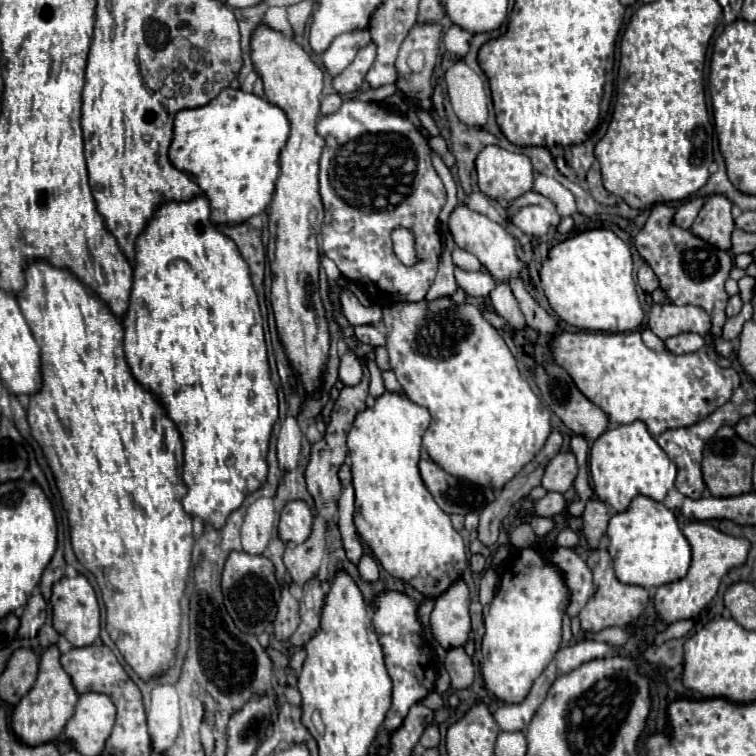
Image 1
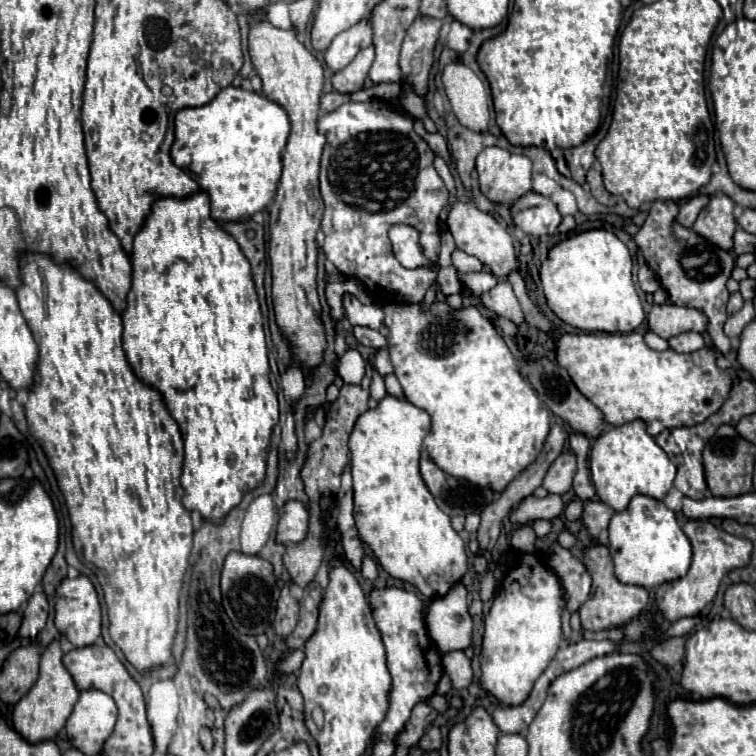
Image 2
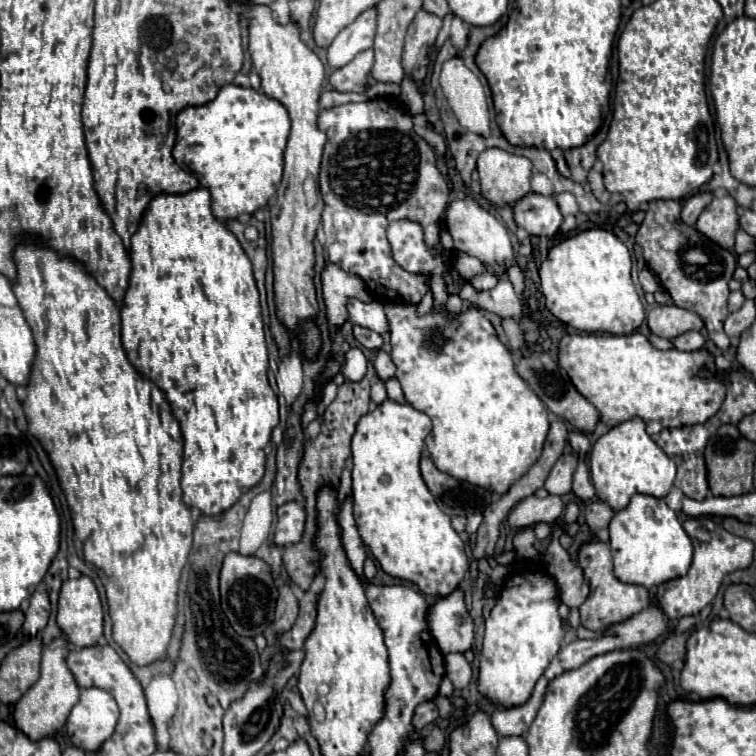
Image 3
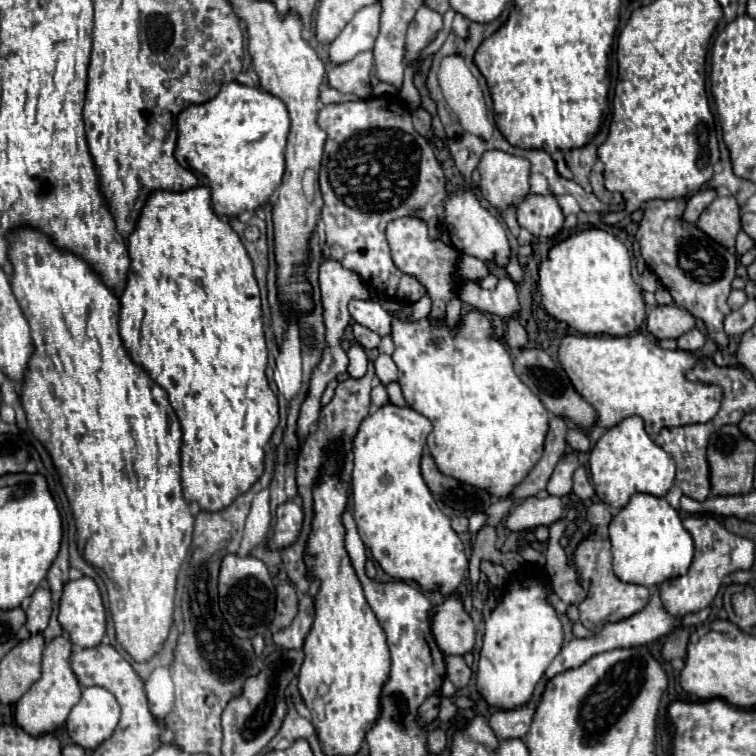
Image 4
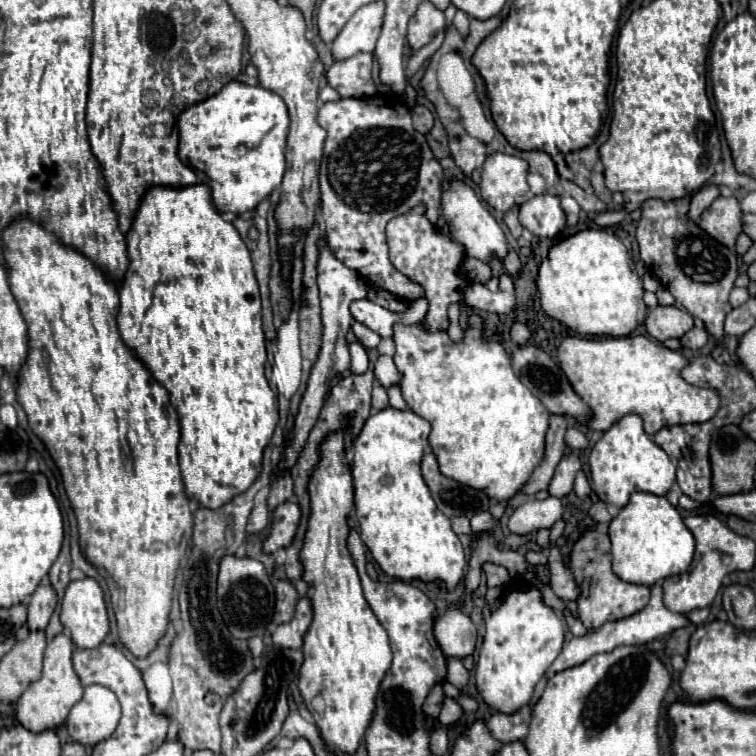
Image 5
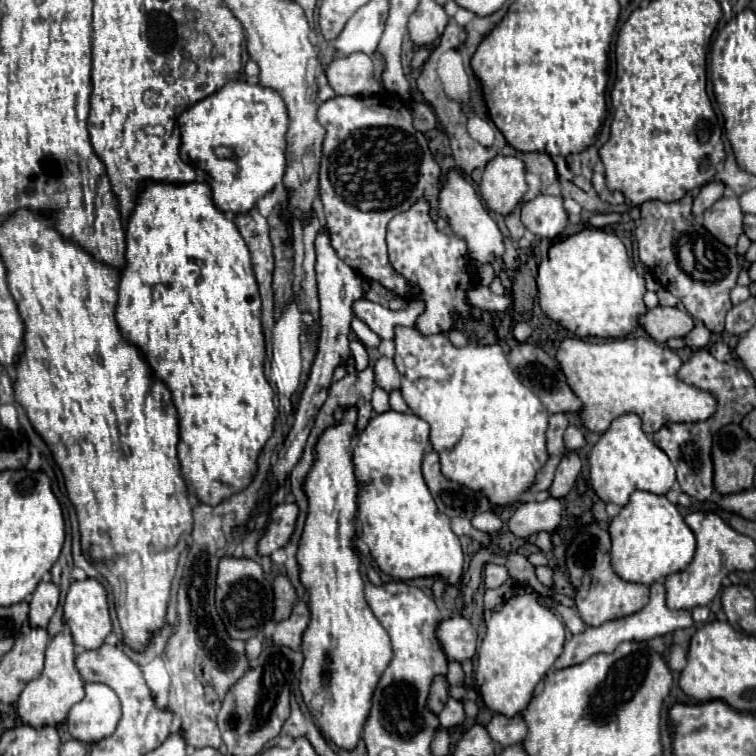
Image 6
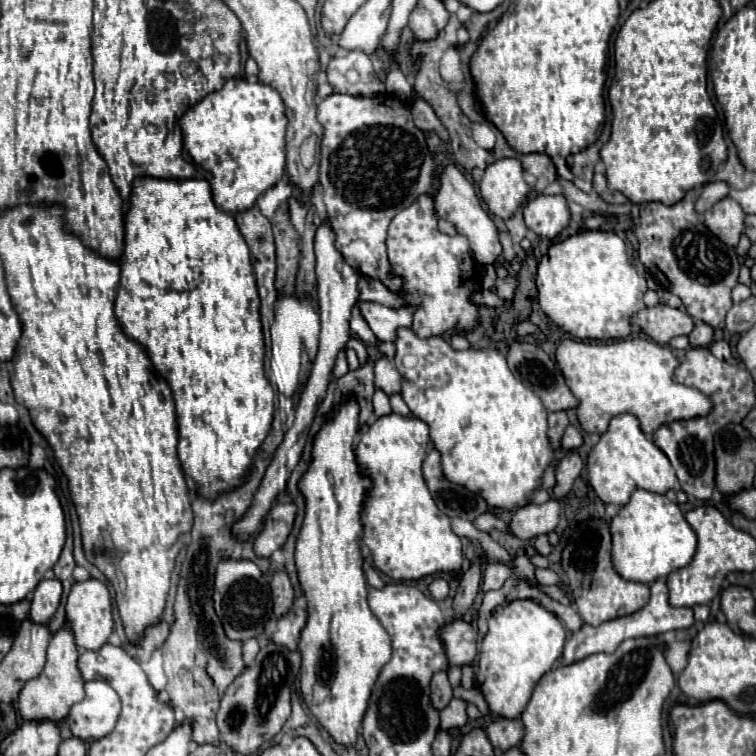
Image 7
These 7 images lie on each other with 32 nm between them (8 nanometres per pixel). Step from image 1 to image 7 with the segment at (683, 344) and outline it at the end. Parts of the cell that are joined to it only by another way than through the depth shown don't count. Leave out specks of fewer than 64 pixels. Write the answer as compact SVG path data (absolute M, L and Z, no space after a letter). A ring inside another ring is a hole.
M696 322L694 330L690 332L690 344L692 346L708 346L714 340L714 328L704 322Z

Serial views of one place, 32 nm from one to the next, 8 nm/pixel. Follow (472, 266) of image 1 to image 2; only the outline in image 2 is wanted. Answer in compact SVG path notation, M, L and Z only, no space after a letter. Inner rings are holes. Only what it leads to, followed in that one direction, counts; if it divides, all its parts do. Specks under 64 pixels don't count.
M454 250L452 252L452 264L458 272L462 274L470 274L470 272L480 272L484 266L480 264L480 260L476 260L474 256L466 254L466 252L460 252L460 250Z

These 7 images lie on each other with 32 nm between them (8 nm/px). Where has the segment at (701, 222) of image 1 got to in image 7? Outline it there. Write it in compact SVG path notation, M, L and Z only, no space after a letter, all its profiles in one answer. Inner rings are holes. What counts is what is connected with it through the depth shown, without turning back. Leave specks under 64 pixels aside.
M724 198L716 202L708 212L704 212L704 224L728 246L738 244L744 232L744 220L746 214L742 206L732 198Z

